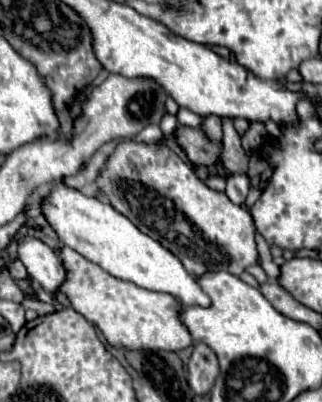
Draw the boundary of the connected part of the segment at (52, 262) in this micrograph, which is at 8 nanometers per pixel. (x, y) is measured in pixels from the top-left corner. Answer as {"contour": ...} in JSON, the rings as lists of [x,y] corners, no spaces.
{"contour":[[[24,236],[16,244],[18,258],[26,266],[32,280],[36,280],[48,294],[56,292],[64,280],[64,268],[56,252],[34,236]]]}

